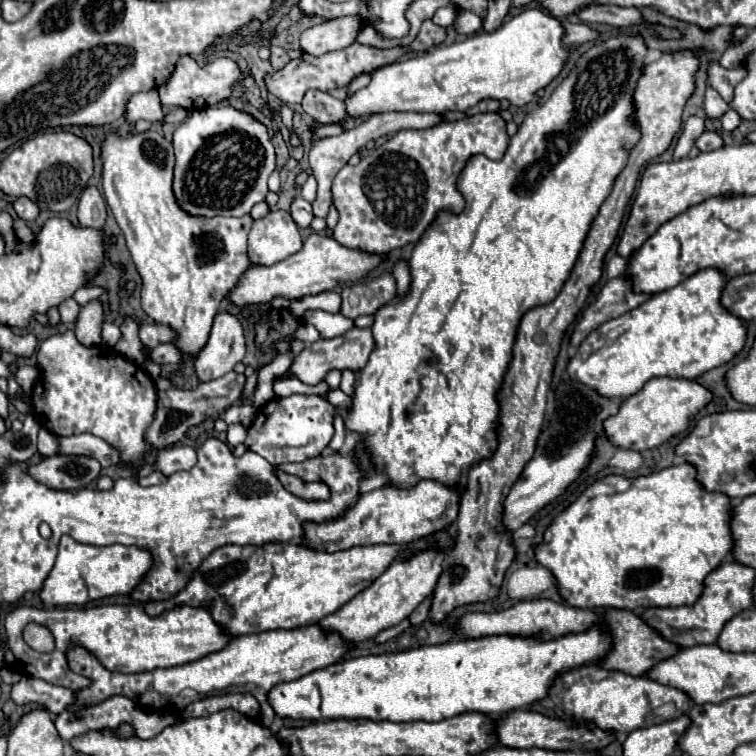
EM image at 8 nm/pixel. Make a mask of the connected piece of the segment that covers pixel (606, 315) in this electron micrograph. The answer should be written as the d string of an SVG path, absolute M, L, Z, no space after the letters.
M618 277L608 281L598 293L596 301L582 313L582 319L576 323L570 337L572 345L578 345L588 333L592 333L602 323L620 317L622 313L638 307L638 303L648 301L652 295L634 291L630 277Z

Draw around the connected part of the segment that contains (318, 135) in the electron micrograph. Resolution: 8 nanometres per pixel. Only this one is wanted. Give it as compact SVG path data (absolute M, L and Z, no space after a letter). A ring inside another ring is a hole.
M322 125L322 127L318 127L316 131L314 131L314 135L312 135L312 141L314 139L322 139L322 137L330 137L330 135L340 135L344 129L340 127L340 125Z

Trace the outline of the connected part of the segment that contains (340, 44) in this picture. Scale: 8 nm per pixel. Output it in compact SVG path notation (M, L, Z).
M360 15L330 19L306 29L300 35L300 47L310 55L322 55L322 51L328 53L328 51L346 49L356 41L362 27L364 19Z

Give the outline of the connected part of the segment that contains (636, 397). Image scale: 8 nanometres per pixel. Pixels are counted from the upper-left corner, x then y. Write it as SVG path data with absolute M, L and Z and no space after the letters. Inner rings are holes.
M656 377L650 379L642 391L630 395L620 405L620 413L610 417L604 423L606 435L610 441L622 449L648 451L654 449L668 439L684 433L692 419L712 401L712 391L692 379L674 379L674 377Z

